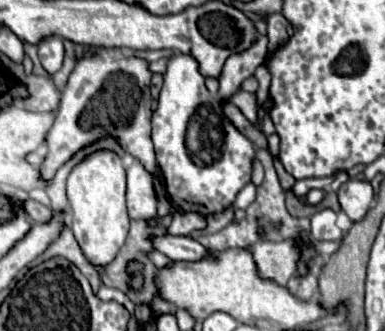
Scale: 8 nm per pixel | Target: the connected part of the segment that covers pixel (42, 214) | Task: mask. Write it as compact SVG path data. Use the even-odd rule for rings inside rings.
M35 200L25 202L25 210L27 210L27 214L33 222L49 222L53 218L53 210L39 204L39 202L35 202Z

